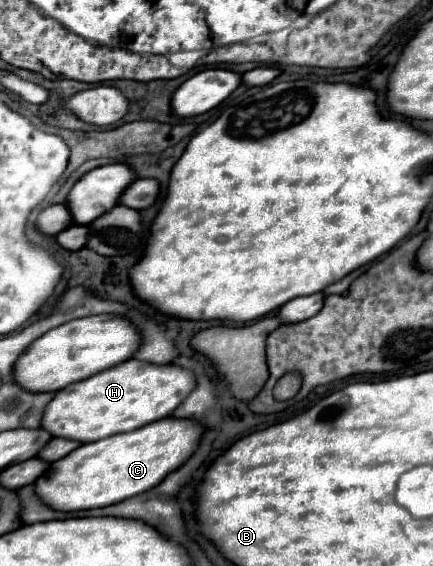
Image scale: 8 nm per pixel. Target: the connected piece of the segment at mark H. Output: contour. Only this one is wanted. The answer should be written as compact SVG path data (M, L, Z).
M129 359L123 365L57 391L55 399L43 413L43 429L51 431L53 437L67 437L81 443L99 441L113 433L135 431L147 423L169 417L195 385L195 373L189 369Z

